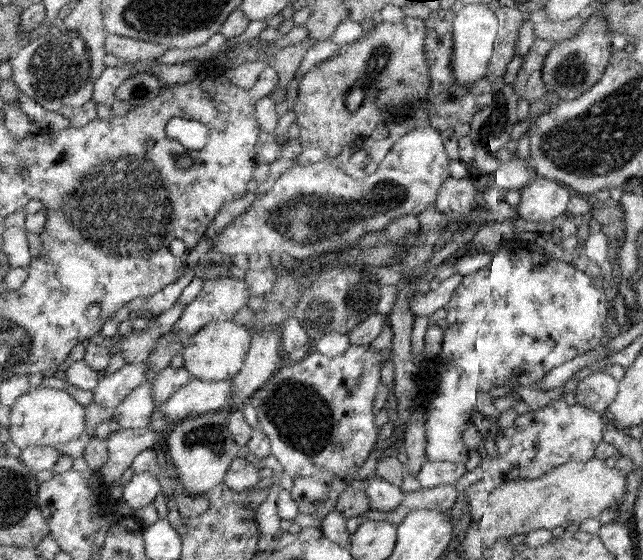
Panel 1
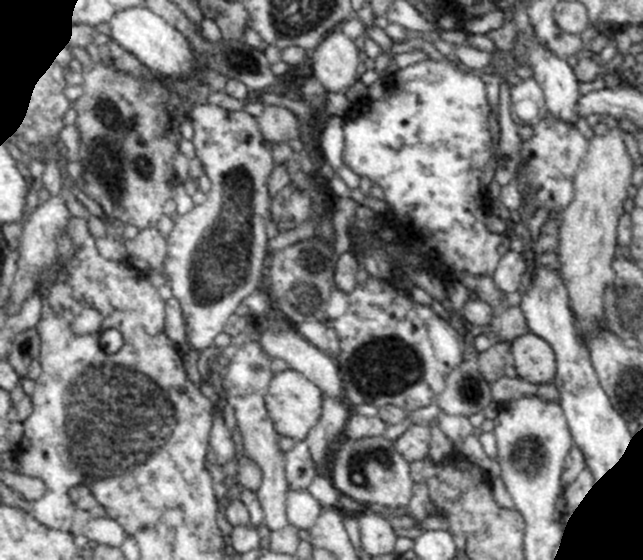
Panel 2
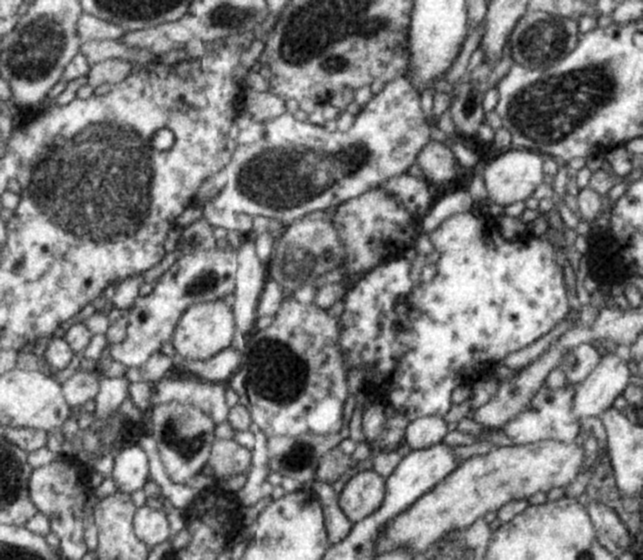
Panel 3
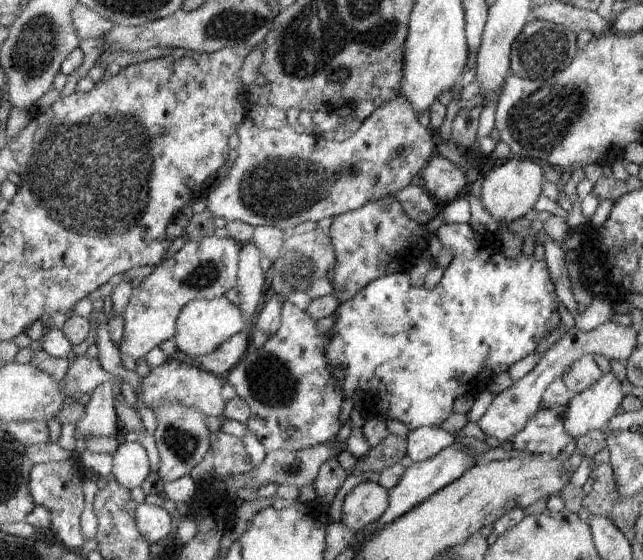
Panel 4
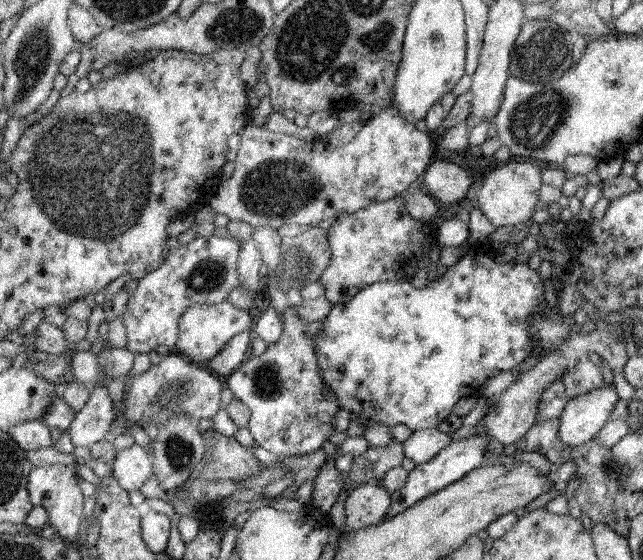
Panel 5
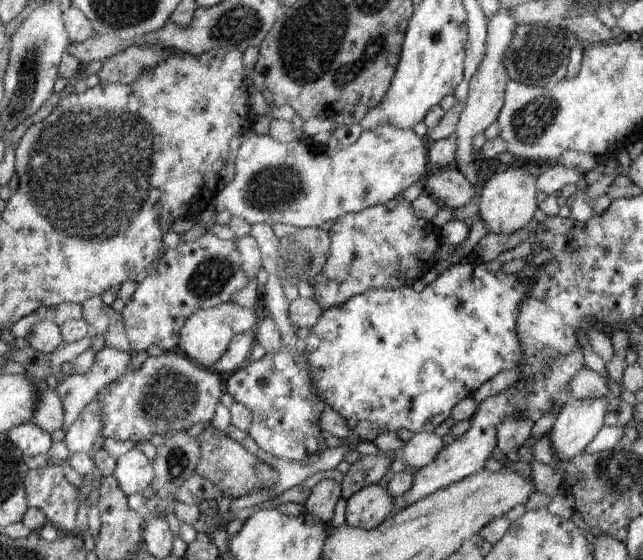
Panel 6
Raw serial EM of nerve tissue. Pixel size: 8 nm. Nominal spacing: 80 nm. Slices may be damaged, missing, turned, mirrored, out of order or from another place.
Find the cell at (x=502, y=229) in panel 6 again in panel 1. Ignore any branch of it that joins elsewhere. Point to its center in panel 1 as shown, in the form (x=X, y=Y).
(x=543, y=200)

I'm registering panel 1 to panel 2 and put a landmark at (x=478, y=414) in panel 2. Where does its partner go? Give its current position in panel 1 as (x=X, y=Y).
(x=301, y=521)

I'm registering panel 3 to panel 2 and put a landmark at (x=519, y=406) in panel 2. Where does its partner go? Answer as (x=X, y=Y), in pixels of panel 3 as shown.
(x=312, y=505)

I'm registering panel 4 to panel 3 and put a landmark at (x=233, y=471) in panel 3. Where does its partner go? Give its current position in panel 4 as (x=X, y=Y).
(x=232, y=462)

